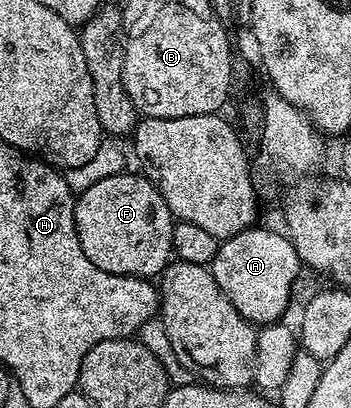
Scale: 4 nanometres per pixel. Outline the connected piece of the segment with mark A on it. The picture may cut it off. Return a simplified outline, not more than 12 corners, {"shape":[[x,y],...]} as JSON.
{"shape":[[248,228],[210,265],[256,326],[277,323],[302,263],[285,233]]}

